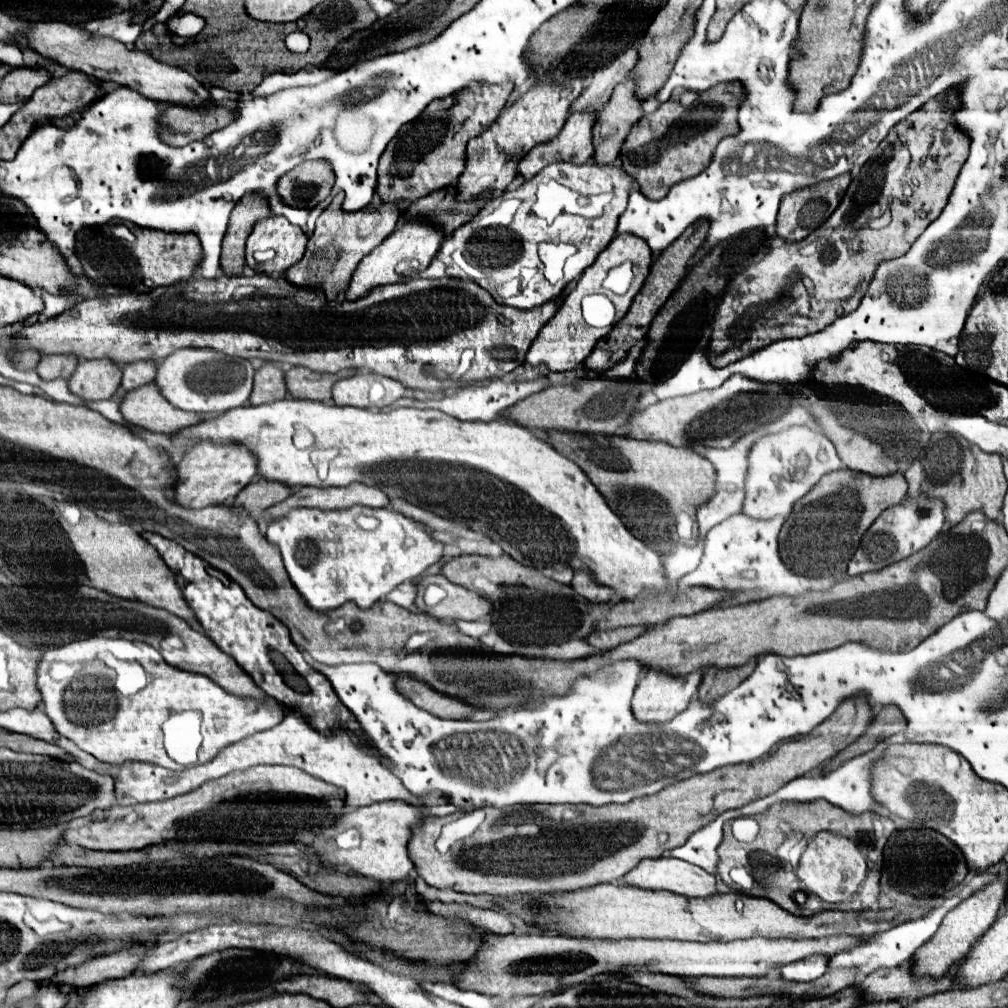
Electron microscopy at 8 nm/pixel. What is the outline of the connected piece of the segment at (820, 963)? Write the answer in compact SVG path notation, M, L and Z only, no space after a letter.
M809 956L781 968L781 976L793 982L813 982L829 970L829 956Z

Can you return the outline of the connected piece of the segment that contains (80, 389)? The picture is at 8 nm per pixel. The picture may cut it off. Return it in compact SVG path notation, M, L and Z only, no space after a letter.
M109 358L81 360L75 374L69 378L69 388L85 400L103 400L117 392L121 376L121 366Z

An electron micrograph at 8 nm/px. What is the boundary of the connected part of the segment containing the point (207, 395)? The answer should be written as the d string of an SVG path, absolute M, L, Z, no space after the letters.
M187 348L173 352L159 364L155 384L159 384L163 396L177 404L177 408L195 410L199 414L223 414L235 406L243 406L253 390L255 368L249 360L231 358L209 348Z

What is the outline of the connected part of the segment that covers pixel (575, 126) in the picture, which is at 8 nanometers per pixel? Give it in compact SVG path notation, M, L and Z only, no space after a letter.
M571 112L555 140L547 144L539 144L539 148L531 150L523 164L519 164L519 174L525 178L533 178L539 170L553 162L575 162L585 164L593 158L593 126L597 112Z

